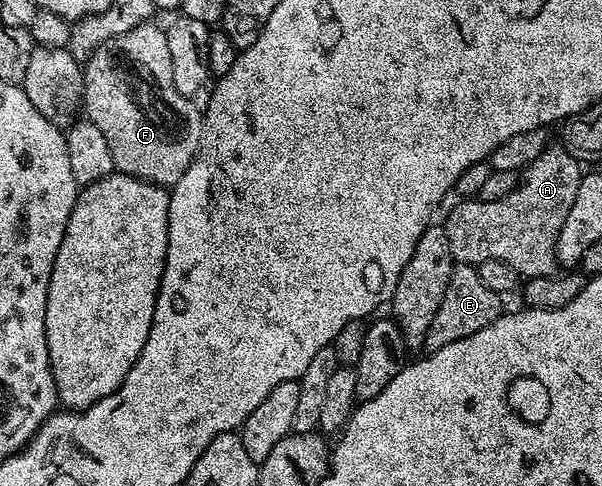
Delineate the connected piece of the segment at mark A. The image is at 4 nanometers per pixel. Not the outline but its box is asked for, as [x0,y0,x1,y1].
[443,145,583,280]

